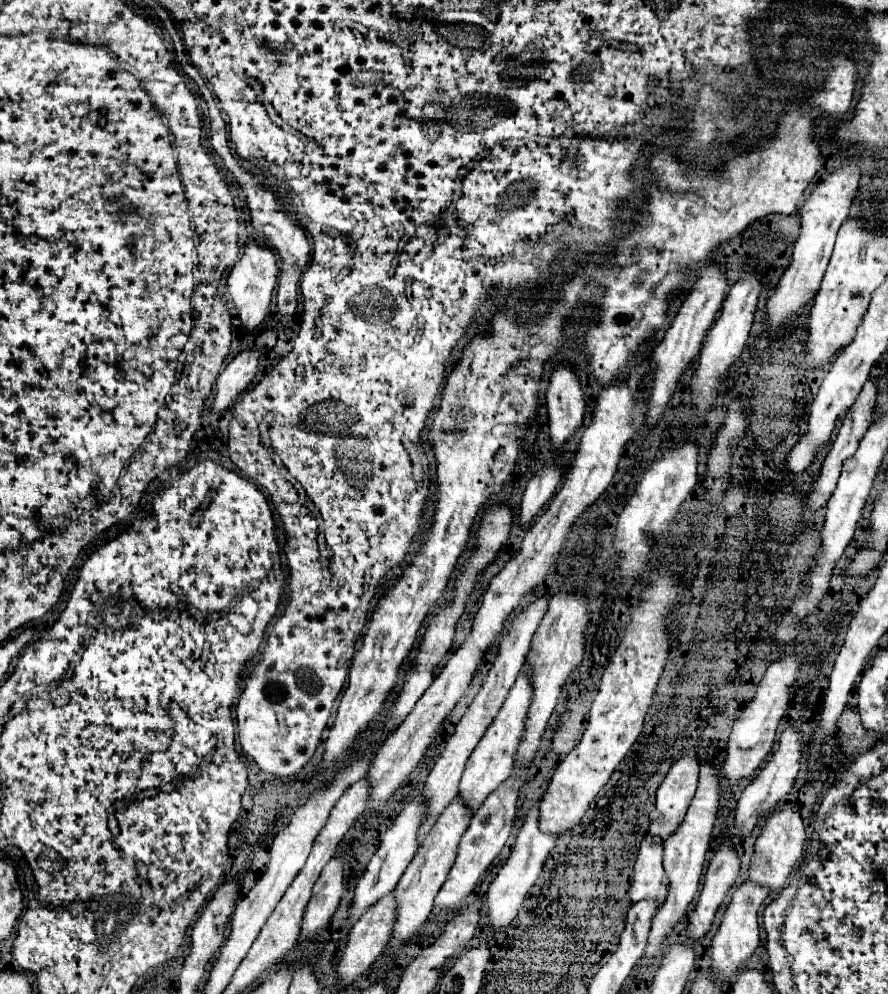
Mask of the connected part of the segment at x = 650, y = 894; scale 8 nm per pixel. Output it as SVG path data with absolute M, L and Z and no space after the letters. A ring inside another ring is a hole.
M643 840L637 860L635 860L635 870L633 870L633 882L629 888L629 900L631 906L637 904L639 900L653 898L661 906L665 896L667 896L667 876L661 866L663 850L661 844L655 844L655 840Z

